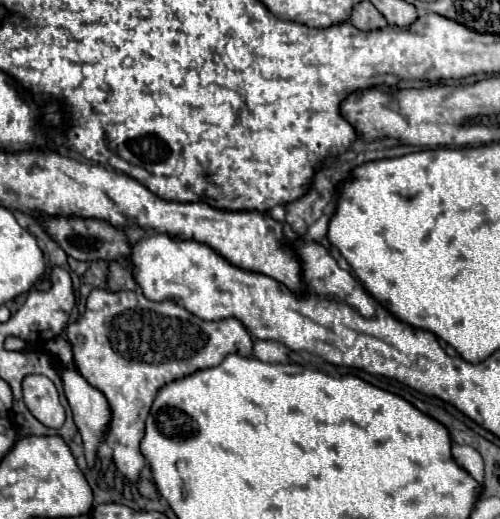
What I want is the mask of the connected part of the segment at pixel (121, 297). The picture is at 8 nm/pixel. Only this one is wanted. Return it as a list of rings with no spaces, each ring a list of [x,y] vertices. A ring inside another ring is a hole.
[[[94,289],[86,301],[86,311],[74,323],[66,327],[66,335],[82,335],[84,341],[72,341],[72,355],[76,371],[98,391],[104,393],[108,407],[112,411],[112,419],[108,423],[108,433],[104,441],[112,447],[112,459],[118,471],[130,481],[138,479],[140,469],[146,465],[140,453],[140,439],[144,433],[146,413],[150,411],[150,401],[154,401],[154,393],[158,389],[178,377],[186,377],[198,369],[214,367],[228,353],[238,353],[242,357],[252,355],[252,337],[244,329],[238,319],[220,319],[220,321],[202,321],[196,315],[180,307],[174,301],[148,301],[142,293],[136,291],[106,291]]]

